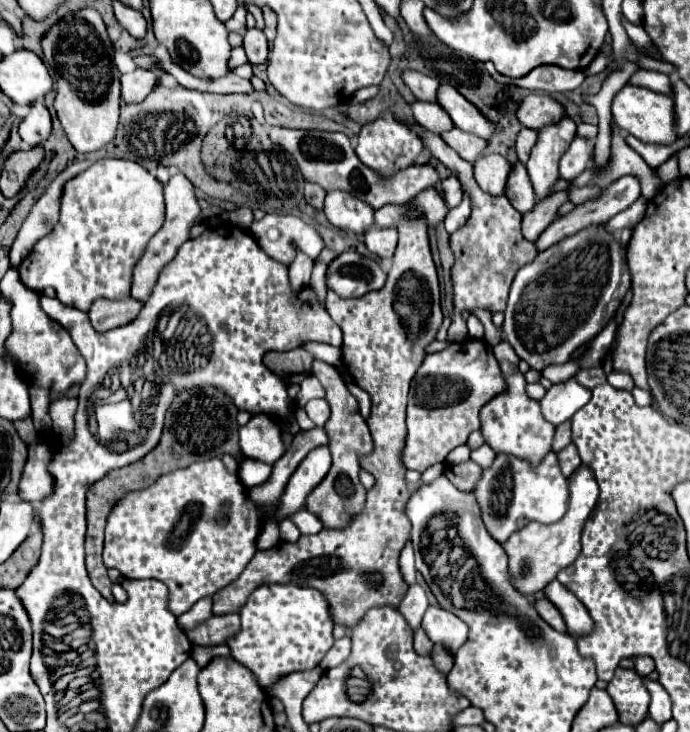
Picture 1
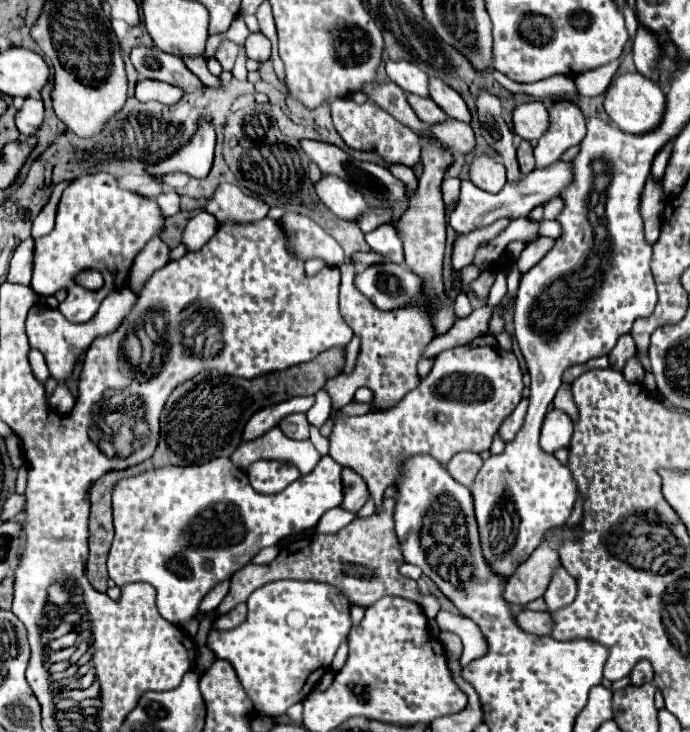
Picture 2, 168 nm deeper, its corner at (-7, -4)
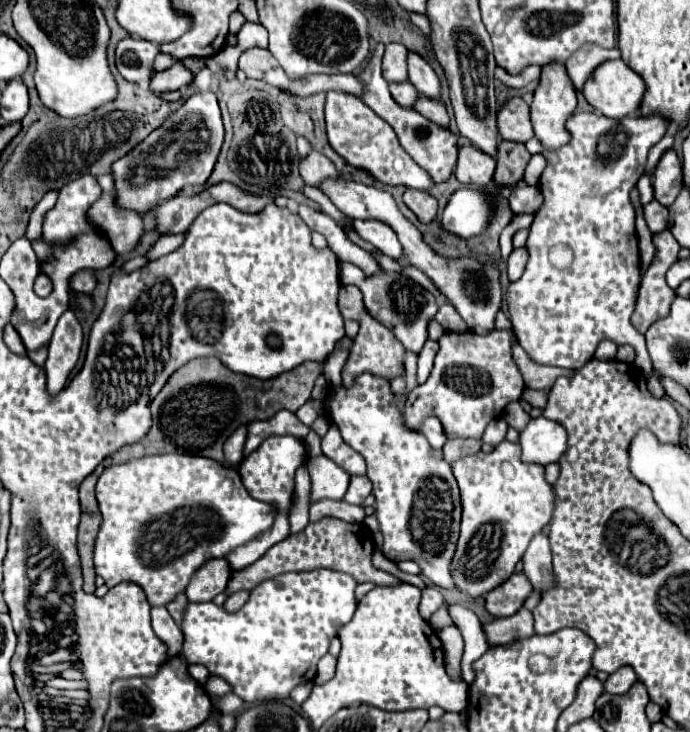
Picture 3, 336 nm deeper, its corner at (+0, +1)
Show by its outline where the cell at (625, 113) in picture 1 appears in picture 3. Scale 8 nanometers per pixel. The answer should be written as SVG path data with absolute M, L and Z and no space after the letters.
M607 60L599 64L597 70L593 70L591 78L583 86L583 96L585 100L599 110L607 118L623 118L623 116L633 116L639 112L641 98L645 94L645 82L637 78L637 74L623 62L623 60Z

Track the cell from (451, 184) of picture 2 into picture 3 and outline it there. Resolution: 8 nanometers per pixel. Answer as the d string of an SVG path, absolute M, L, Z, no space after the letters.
M327 92L325 102L325 124L327 124L327 138L331 148L353 168L365 170L377 182L387 186L405 186L417 190L429 190L433 180L427 178L423 170L409 158L393 132L393 128L379 118L359 96L345 94L345 92Z

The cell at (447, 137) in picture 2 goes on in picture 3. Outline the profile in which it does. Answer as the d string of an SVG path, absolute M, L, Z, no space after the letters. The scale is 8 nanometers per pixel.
M419 94L415 106L413 106L419 114L423 114L425 118L429 118L431 122L439 124L439 126L449 126L449 114L445 110L445 106L435 100L435 98L425 98L423 94Z

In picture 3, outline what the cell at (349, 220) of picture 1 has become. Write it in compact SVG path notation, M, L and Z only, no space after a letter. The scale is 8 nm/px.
M311 150L305 158L299 160L299 172L309 186L319 186L325 178L337 178L335 164L317 150Z

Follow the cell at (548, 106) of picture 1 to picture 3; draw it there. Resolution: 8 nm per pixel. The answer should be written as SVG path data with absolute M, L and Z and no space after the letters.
M511 98L497 112L497 130L503 140L527 142L533 138L533 126L529 120L529 106L523 98Z

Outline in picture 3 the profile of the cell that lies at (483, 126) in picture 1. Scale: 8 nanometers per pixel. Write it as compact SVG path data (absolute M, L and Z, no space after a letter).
M409 52L407 56L407 70L409 70L409 82L417 88L417 92L437 98L441 92L441 84L433 68L415 52Z

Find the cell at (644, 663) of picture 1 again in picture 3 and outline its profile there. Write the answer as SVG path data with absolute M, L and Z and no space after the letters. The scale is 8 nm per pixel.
M625 666L625 668L613 672L603 682L603 692L607 692L607 694L625 694L631 688L633 682L635 682L635 672L633 672L633 668Z

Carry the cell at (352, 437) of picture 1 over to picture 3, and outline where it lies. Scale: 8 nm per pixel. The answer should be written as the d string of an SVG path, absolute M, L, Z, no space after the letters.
M353 476L351 478L351 484L349 484L349 490L345 494L345 502L351 502L351 504L363 504L363 500L371 494L371 482L367 476Z

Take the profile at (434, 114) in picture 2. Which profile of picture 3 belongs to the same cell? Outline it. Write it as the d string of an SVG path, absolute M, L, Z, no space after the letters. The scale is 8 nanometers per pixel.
M395 82L389 86L389 90L397 104L401 104L405 108L413 108L413 102L417 100L417 90L411 82Z

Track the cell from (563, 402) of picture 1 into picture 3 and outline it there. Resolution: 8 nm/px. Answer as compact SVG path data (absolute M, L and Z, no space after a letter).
M543 416L531 420L521 432L521 460L527 464L547 466L557 462L567 450L567 434L561 424Z

